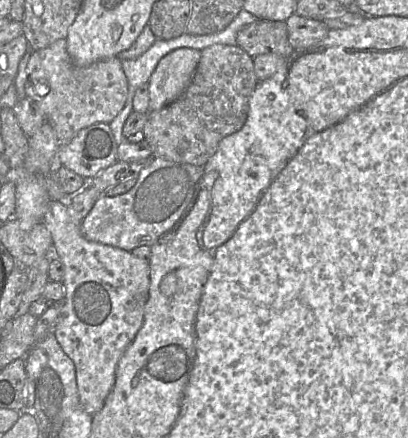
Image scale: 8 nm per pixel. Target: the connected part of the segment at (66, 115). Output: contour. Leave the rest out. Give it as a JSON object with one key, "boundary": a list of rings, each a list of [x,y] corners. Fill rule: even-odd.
{"boundary":[[[67,39],[57,40],[41,50],[30,51],[26,72],[26,96],[36,102],[61,145],[67,144],[80,130],[92,124],[109,125],[123,109],[128,97],[128,80],[119,57],[78,67],[68,54]]]}

